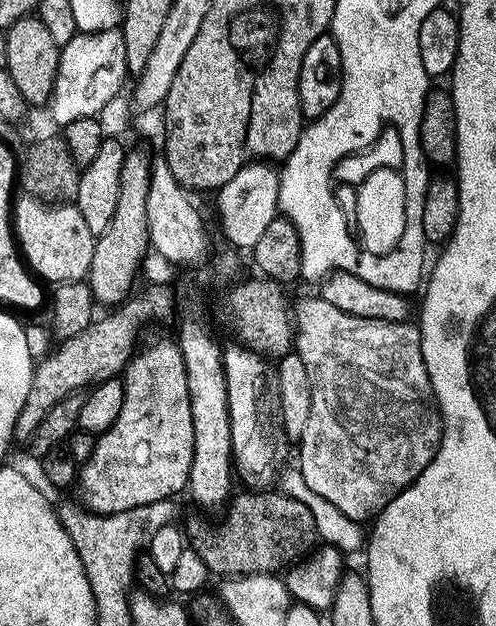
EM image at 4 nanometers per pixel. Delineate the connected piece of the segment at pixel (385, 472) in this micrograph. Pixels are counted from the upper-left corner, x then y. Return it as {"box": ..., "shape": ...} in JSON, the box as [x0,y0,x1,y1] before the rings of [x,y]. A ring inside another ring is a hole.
{"box":[296,297,445,525],"shape":[[[321,297],[314,299],[302,299],[296,307],[296,354],[303,359],[307,366],[308,377],[311,378],[312,411],[308,420],[308,429],[300,440],[302,446],[302,463],[300,470],[312,492],[318,493],[332,505],[336,505],[340,512],[344,513],[352,522],[366,525],[375,517],[385,511],[386,506],[402,495],[413,485],[424,471],[435,460],[435,454],[442,444],[445,431],[445,420],[437,405],[437,396],[434,394],[434,384],[431,381],[428,369],[424,365],[424,353],[422,352],[422,329],[413,322],[389,323],[388,321],[368,321],[360,317],[352,317],[348,313],[340,313],[336,305],[328,305]]]}

